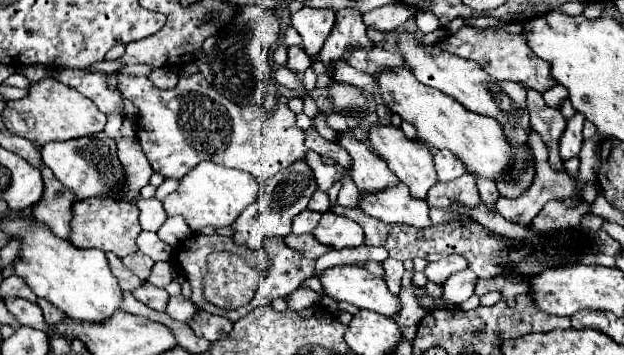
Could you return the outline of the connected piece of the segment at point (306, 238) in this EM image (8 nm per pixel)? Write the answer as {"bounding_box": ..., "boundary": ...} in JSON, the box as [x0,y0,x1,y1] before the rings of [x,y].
{"bounding_box":[285,234,331,260],"boundary":[[[289,234],[289,236],[285,236],[285,244],[289,248],[301,252],[307,258],[313,258],[313,260],[317,260],[319,256],[323,256],[323,254],[327,254],[331,250],[331,248],[325,248],[325,244],[317,242],[311,234],[301,234],[301,236]]]}

